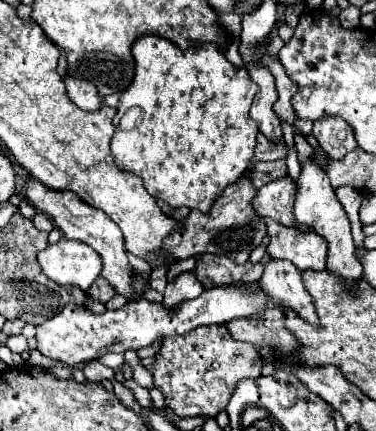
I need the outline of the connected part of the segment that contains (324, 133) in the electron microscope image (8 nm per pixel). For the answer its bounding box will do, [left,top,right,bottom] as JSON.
[312,117,356,159]

